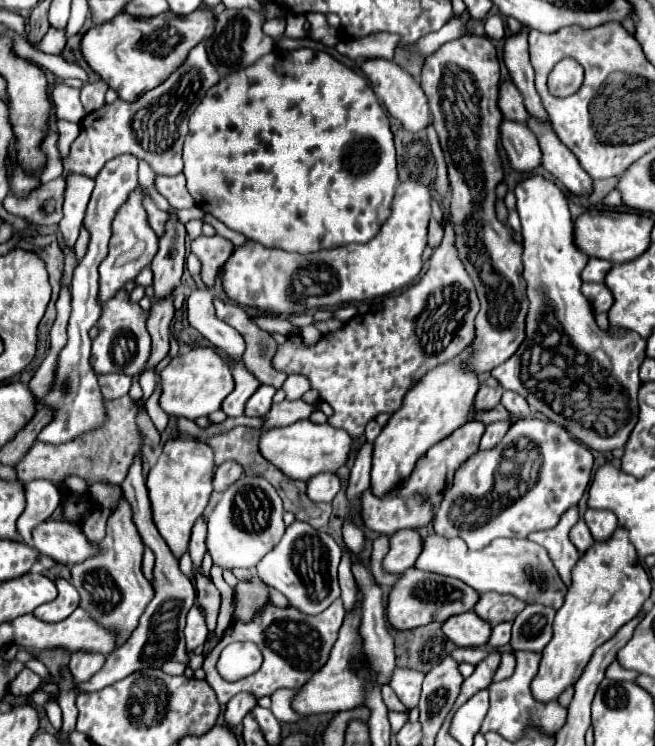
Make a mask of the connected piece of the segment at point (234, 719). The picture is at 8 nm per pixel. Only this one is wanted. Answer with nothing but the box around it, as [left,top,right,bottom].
[224,693,256,727]

